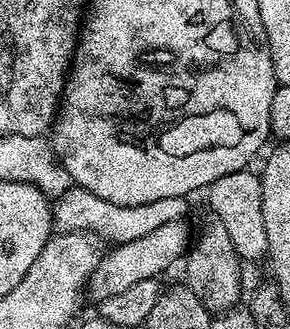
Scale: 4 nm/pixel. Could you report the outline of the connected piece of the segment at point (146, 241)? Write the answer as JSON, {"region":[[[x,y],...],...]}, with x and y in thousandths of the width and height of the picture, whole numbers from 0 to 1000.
{"region":[[[621,669],[614,675],[586,675],[583,681],[555,681],[555,693],[531,696],[528,705],[514,705],[507,717],[486,717],[483,726],[472,729],[445,729],[441,736],[417,736],[379,751],[383,760],[352,775],[345,781],[341,799],[334,802],[334,815],[321,815],[321,827],[314,830],[314,845],[307,854],[307,894],[314,881],[314,894],[321,900],[317,909],[338,912],[345,906],[372,906],[376,900],[403,900],[403,888],[431,888],[431,875],[459,875],[459,863],[476,863],[483,851],[514,851],[517,845],[548,845],[559,836],[559,821],[576,821],[590,805],[614,799],[621,787],[628,787],[631,775],[645,769],[652,757],[652,720],[645,723],[645,687],[641,672]]]}

